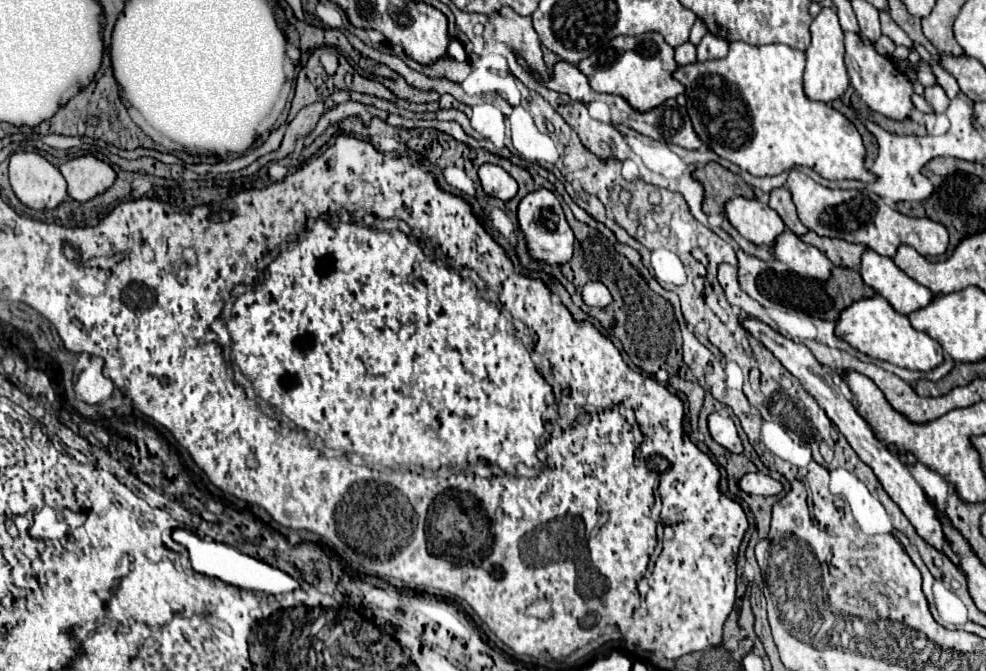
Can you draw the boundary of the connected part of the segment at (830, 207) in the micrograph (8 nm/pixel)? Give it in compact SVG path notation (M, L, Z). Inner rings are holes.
M791 170L789 172L789 180L787 180L787 188L793 194L793 202L797 206L799 212L799 220L813 232L817 232L819 236L829 236L829 238L843 238L847 242L853 244L865 244L867 248L875 250L881 256L889 256L893 258L899 246L913 246L921 256L939 256L945 254L947 246L949 246L949 234L943 228L943 224L935 224L933 220L919 220L919 218L909 218L893 208L889 208L877 194L869 192L869 190L831 190L825 188L821 184L817 184L815 180L811 180L807 174L799 172L799 170Z

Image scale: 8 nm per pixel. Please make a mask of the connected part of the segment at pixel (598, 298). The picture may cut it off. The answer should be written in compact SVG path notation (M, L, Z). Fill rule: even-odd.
M597 280L595 282L587 282L583 286L581 294L583 294L583 300L585 300L587 306L597 306L597 308L605 308L613 300L609 290L607 290L607 286L603 282L597 282Z

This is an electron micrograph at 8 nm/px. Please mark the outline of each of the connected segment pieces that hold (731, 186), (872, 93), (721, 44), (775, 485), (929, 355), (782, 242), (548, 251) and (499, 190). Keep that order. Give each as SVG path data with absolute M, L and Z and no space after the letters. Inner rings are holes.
M717 162L707 164L703 170L695 170L695 178L705 186L705 214L723 214L725 202L735 196L755 198L753 190L745 184L739 174L729 172Z
M847 32L845 34L845 46L847 46L847 56L845 56L845 64L847 64L847 72L851 78L851 86L855 88L855 92L861 96L861 100L875 112L891 118L891 120L907 120L911 110L915 108L911 102L913 96L913 86L907 80L907 76L903 72L899 72L891 60L887 56L879 56L875 48L867 48L859 36Z
M707 34L707 36L701 40L701 44L697 46L697 60L699 60L699 62L705 62L705 60L725 58L725 56L727 56L727 48L729 48L729 42L725 42L725 40L719 38L719 36Z
M745 474L739 480L739 486L747 494L761 494L761 496L773 496L783 490L783 484L779 480L773 480L767 474Z
M873 296L873 298L853 302L847 310L841 312L835 334L847 344L851 344L853 348L857 348L859 352L877 360L897 364L907 370L929 372L939 364L943 364L943 348L939 346L939 342L935 342L925 332L917 332L911 326L909 318L895 312L893 306L883 296Z
M785 230L783 236L779 236L771 252L777 260L785 262L799 276L807 276L815 280L831 278L831 268L833 268L831 260L823 252L819 252L815 246L805 244L791 230Z
M537 190L527 194L517 210L517 218L519 218L519 226L527 238L527 246L529 246L529 254L533 258L545 260L547 264L565 264L567 260L571 260L571 252L573 252L573 230L569 228L565 214L561 210L559 200L555 198L553 192L549 190Z
M483 164L479 168L479 180L483 190L499 200L511 200L517 194L517 182L501 166Z

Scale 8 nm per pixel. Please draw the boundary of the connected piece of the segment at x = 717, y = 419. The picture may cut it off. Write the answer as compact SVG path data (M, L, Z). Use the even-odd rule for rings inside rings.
M711 414L709 416L709 432L713 436L713 440L721 446L725 446L729 452L733 454L741 454L743 452L743 444L741 438L737 434L735 422L725 416L725 414Z

